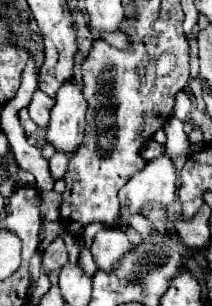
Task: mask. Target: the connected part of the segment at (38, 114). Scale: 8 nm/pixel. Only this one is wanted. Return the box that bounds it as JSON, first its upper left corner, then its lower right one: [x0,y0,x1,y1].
[28,90,54,128]

